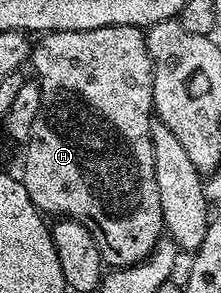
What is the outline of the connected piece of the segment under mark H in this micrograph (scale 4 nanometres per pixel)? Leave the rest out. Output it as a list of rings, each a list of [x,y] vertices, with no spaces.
[[[127,25],[86,31],[51,31],[42,34],[38,38],[41,40],[38,43],[36,40],[31,47],[31,67],[33,63],[33,71],[37,74],[34,75],[35,81],[41,87],[41,104],[39,113],[35,117],[35,125],[31,125],[29,142],[23,147],[25,172],[20,172],[21,184],[27,189],[33,204],[46,216],[78,219],[87,229],[87,233],[95,237],[102,260],[113,269],[133,267],[137,263],[142,263],[154,251],[157,244],[162,242],[165,231],[163,209],[159,205],[159,185],[155,185],[155,153],[151,149],[151,129],[154,125],[154,120],[151,118],[154,114],[153,59],[145,44],[145,36],[146,32],[142,28]]]

